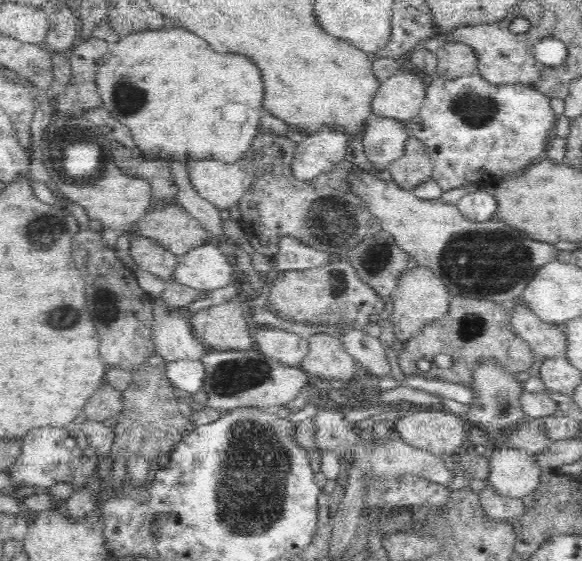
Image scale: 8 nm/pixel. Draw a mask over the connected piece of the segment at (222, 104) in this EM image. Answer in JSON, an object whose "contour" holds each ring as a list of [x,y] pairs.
{"contour":[[[184,28],[128,33],[128,36],[123,36],[119,42],[110,45],[110,51],[110,56],[100,65],[96,74],[100,99],[103,107],[112,113],[116,121],[130,128],[135,146],[146,158],[154,159],[154,154],[158,154],[157,159],[163,159],[163,156],[160,156],[162,152],[166,152],[166,155],[172,152],[169,154],[170,160],[184,164],[202,158],[232,164],[250,156],[250,144],[253,144],[260,134],[258,120],[262,114],[264,90],[260,70],[246,56],[218,54],[204,38]]]}

